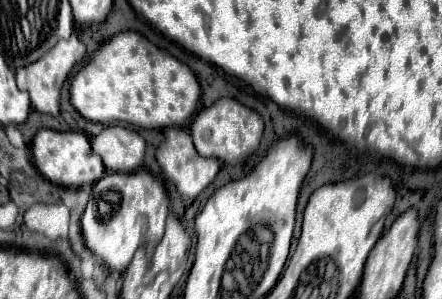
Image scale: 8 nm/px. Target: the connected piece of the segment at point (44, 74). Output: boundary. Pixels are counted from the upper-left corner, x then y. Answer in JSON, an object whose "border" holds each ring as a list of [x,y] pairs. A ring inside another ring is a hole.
{"border":[[[73,33],[67,41],[59,41],[53,49],[49,49],[39,61],[27,65],[25,69],[19,69],[17,71],[17,87],[21,91],[27,91],[29,93],[31,105],[33,105],[35,111],[47,113],[47,115],[59,115],[59,91],[61,91],[67,75],[83,59],[85,59],[85,45]]]}

